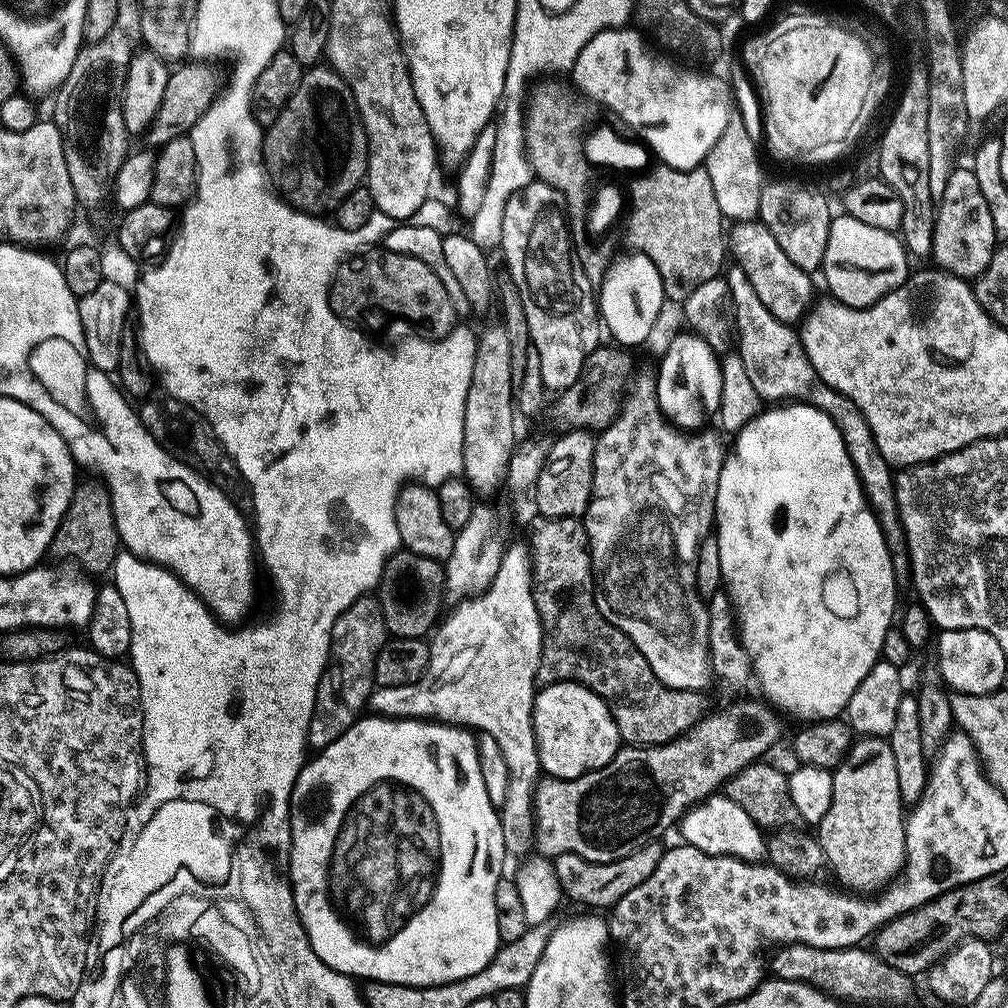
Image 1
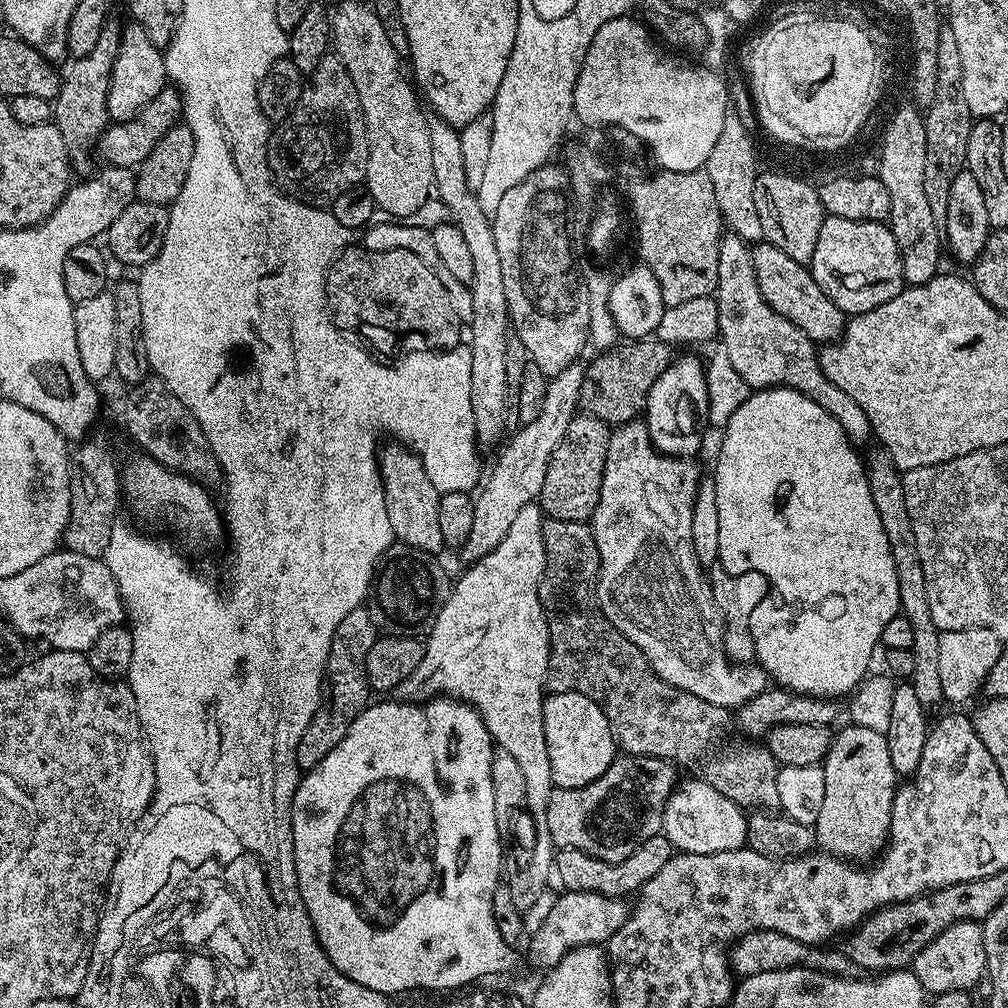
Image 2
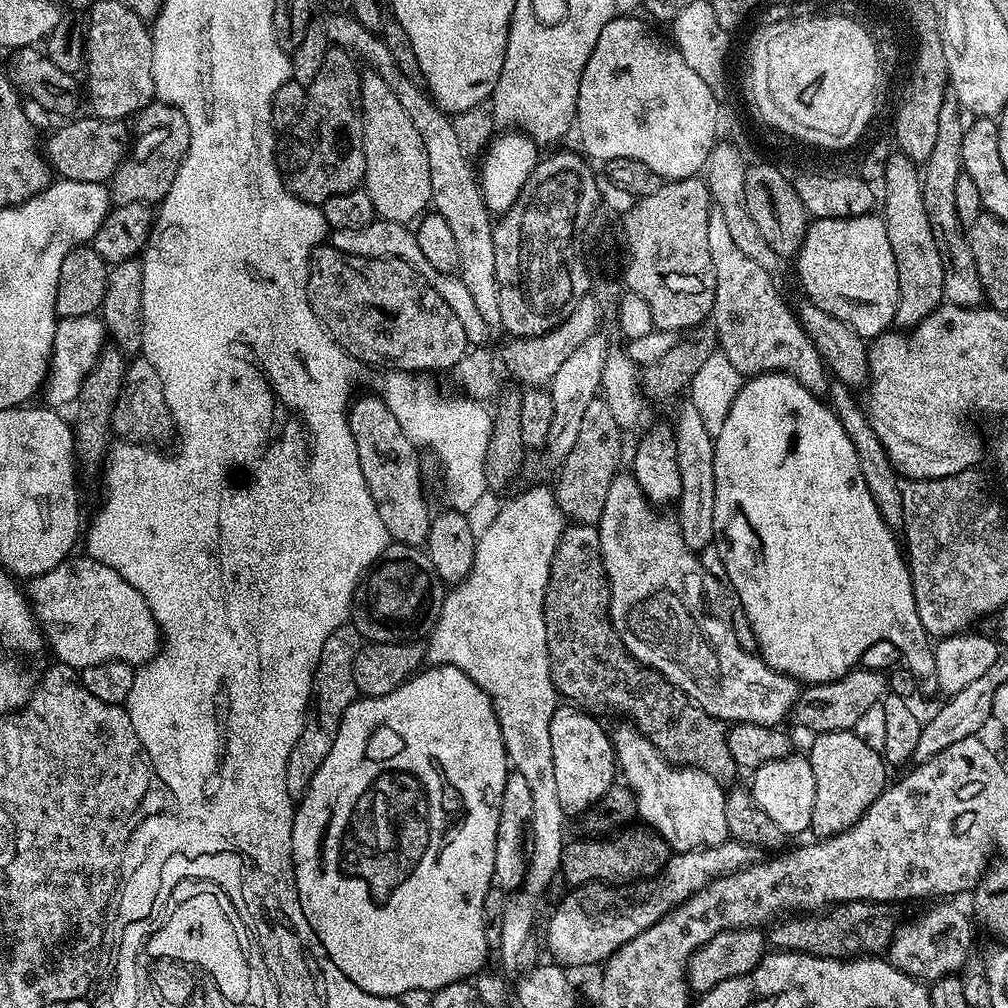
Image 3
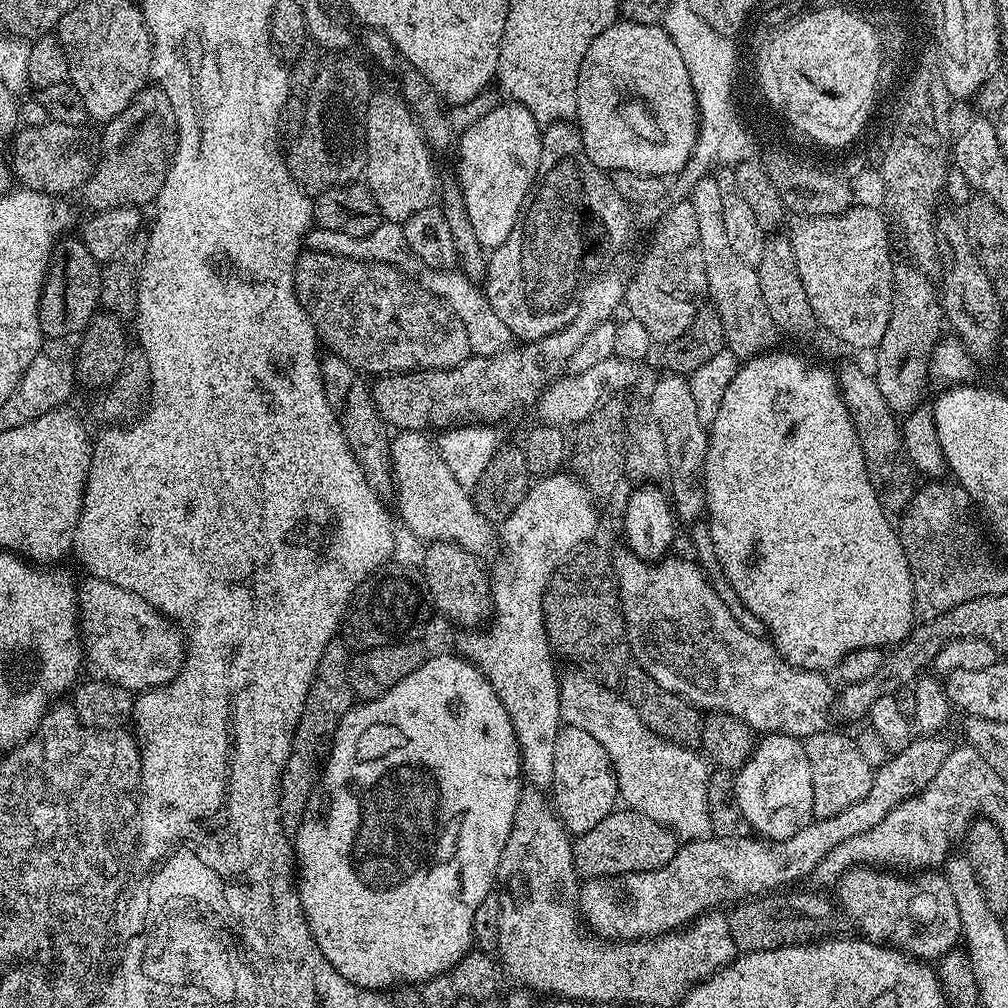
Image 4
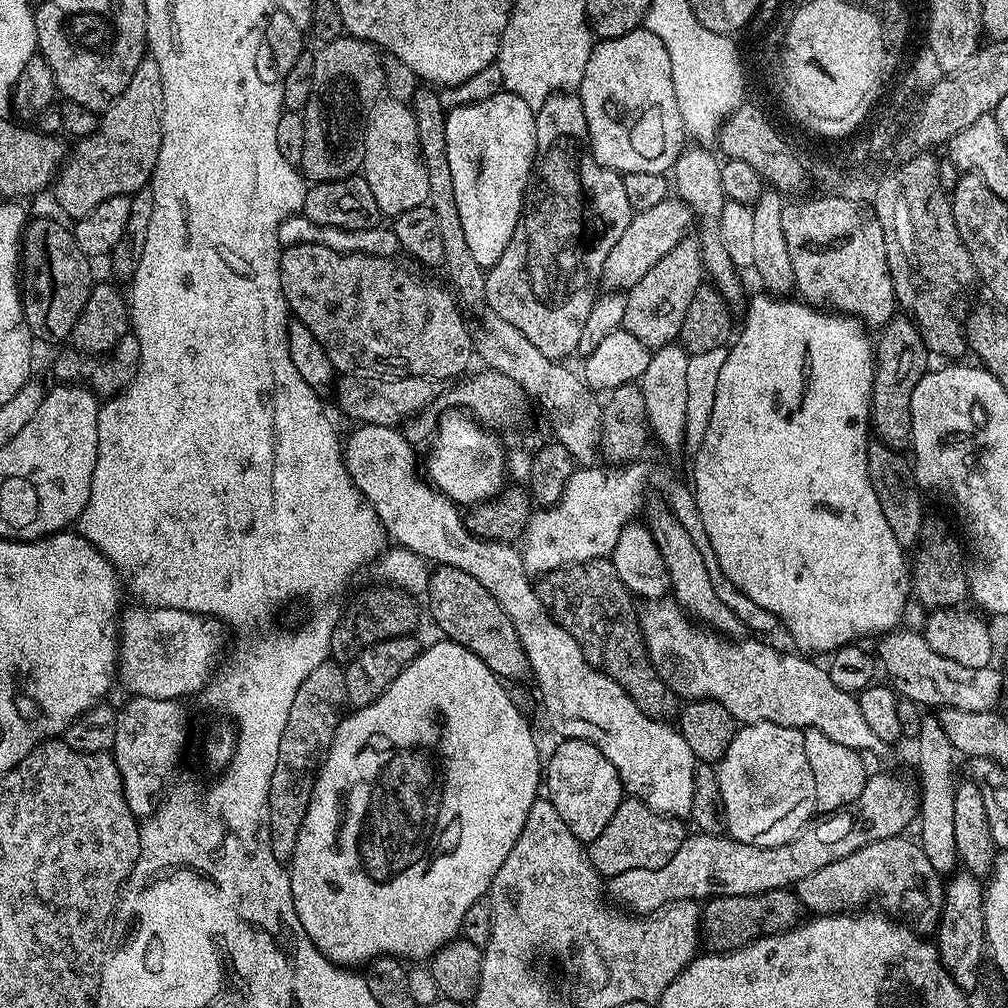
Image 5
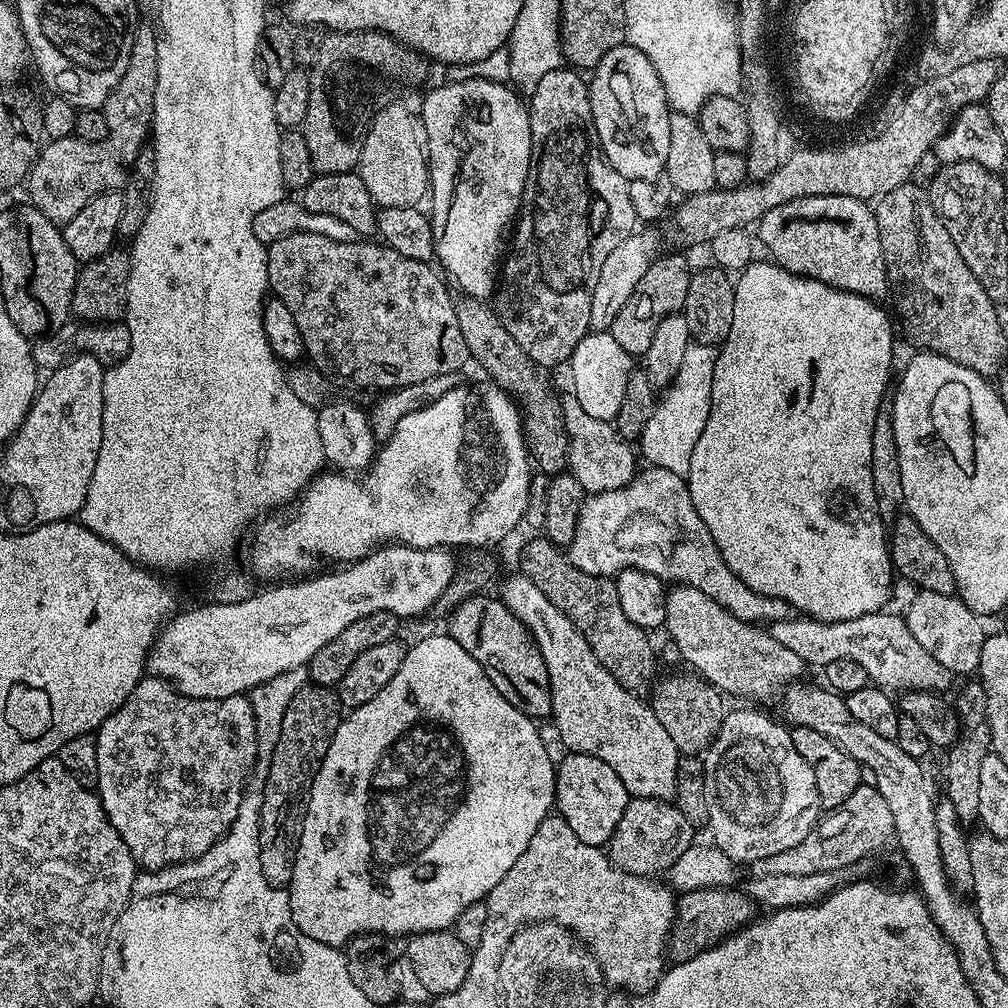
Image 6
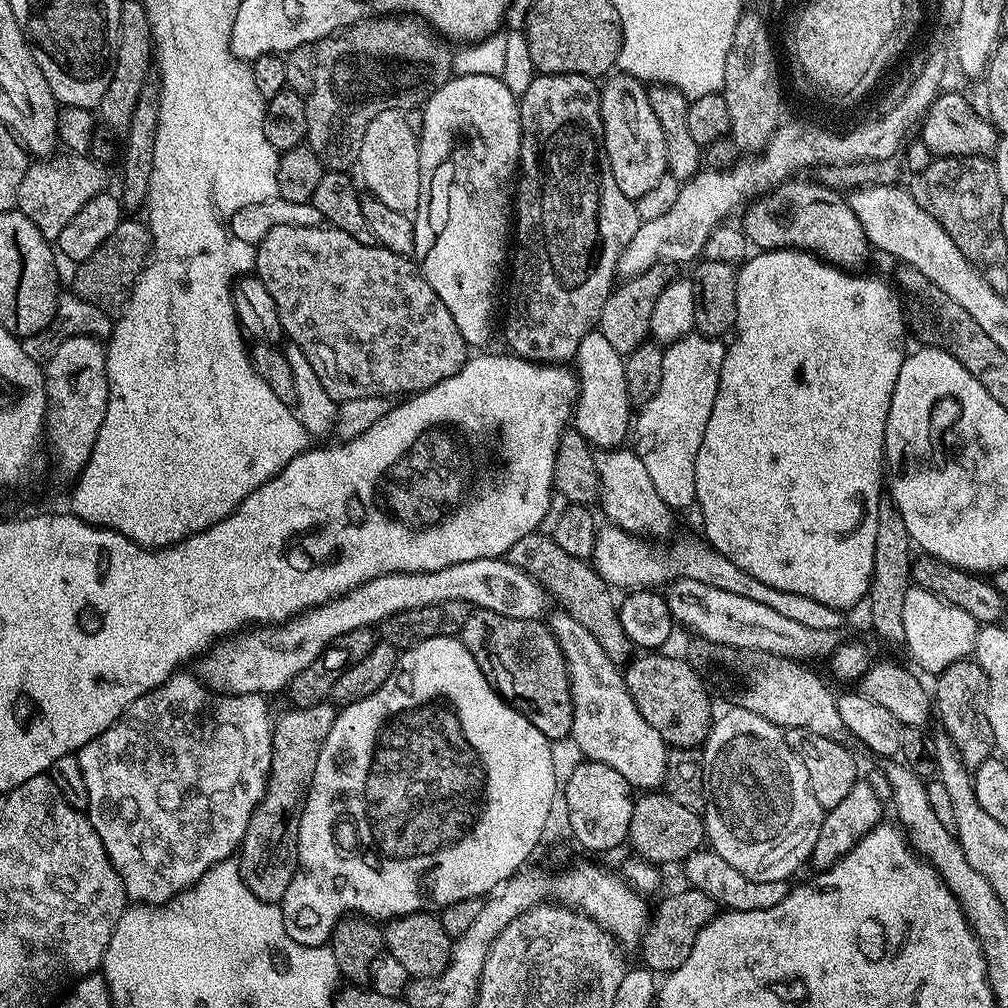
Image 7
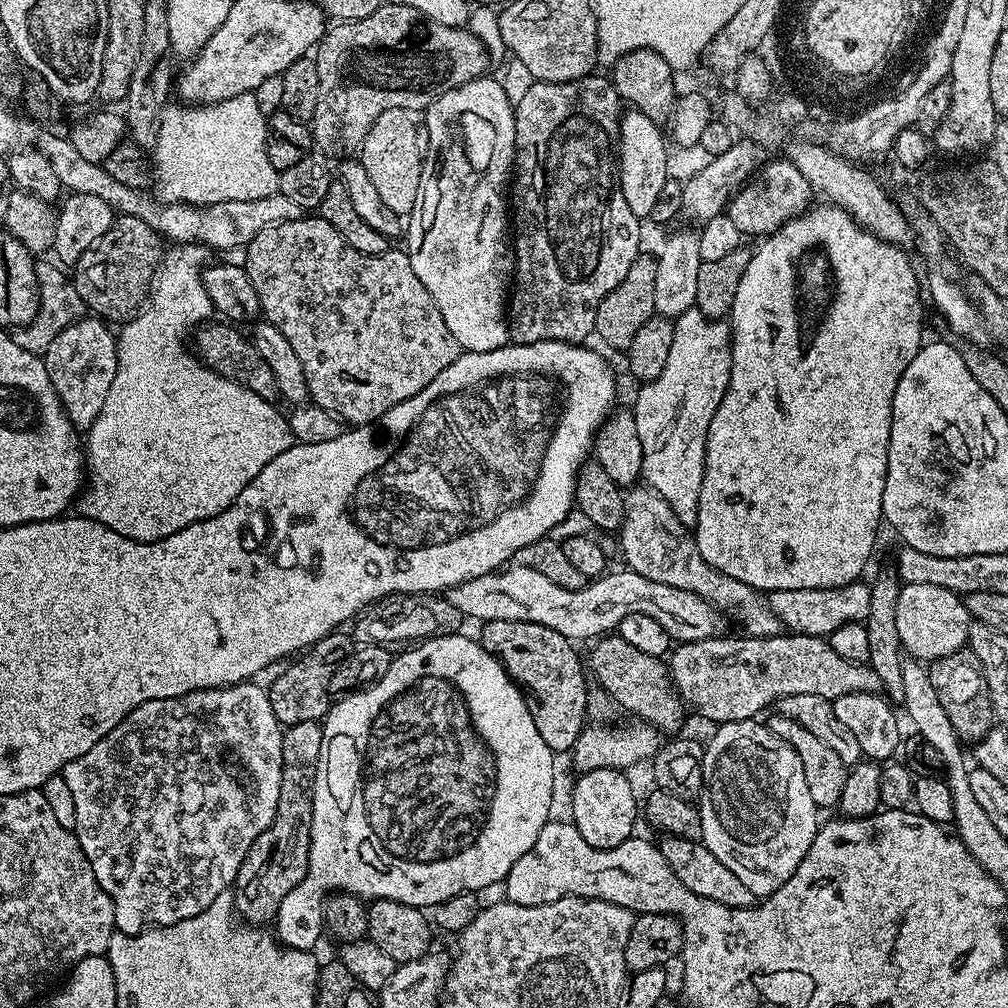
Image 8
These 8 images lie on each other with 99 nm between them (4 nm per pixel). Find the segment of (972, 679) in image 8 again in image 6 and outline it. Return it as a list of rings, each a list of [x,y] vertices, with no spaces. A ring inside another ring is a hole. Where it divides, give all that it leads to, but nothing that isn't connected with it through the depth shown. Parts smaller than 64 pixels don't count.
[[[979,682],[968,684],[964,693],[954,700],[954,707],[962,725],[962,735],[951,748],[947,749],[948,761],[944,764],[944,784],[948,787],[946,799],[954,802],[960,823],[974,825],[980,819],[978,797],[984,793],[984,758],[992,746],[992,731],[988,729],[988,713],[984,706],[984,685]]]

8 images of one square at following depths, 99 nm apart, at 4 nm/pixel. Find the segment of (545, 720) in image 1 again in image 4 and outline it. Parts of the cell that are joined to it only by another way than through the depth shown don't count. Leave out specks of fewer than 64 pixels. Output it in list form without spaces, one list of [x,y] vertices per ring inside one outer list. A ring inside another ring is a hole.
[[[564,724],[558,734],[558,742],[554,742],[554,778],[550,799],[557,818],[576,838],[594,830],[594,826],[598,826],[598,822],[611,814],[618,804],[616,771],[602,742],[573,724]]]

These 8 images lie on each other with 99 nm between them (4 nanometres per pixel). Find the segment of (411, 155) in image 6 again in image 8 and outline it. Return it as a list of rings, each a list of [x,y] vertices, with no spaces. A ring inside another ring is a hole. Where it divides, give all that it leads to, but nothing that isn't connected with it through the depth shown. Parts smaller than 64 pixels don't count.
[[[391,108],[386,114],[378,114],[378,122],[370,126],[358,153],[360,164],[370,182],[374,182],[382,202],[402,218],[417,211],[422,179],[422,136],[416,133],[412,116],[407,108]]]

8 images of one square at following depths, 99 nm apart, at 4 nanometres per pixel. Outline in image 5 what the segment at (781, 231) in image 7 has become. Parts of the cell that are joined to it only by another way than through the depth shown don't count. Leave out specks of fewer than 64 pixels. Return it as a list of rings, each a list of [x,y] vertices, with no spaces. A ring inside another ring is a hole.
[[[824,194],[818,198],[821,200],[800,199],[804,200],[798,201],[797,204],[785,203],[782,210],[782,231],[790,252],[794,288],[796,292],[800,291],[799,299],[824,310],[854,316],[869,329],[883,329],[884,325],[897,315],[898,305],[886,262],[886,242],[882,226],[876,217],[875,207],[868,205],[867,208],[854,200],[856,198],[849,198],[844,194]]]

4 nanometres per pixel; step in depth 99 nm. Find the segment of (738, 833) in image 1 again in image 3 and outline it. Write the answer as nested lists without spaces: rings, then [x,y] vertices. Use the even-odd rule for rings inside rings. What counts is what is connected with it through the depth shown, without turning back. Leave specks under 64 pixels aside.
[[[624,722],[621,728],[612,728],[610,735],[612,737],[612,749],[616,752],[616,762],[619,771],[622,773],[623,783],[627,785],[633,796],[638,798],[638,812],[641,817],[645,816],[649,820],[651,827],[660,835],[660,837],[668,843],[669,849],[673,853],[679,854],[682,852],[690,852],[693,850],[699,850],[701,848],[713,848],[716,844],[723,844],[725,840],[730,836],[730,825],[728,823],[728,805],[726,803],[726,792],[723,792],[721,781],[714,779],[710,774],[706,774],[702,770],[697,768],[686,768],[683,766],[673,766],[660,755],[660,752],[656,747],[644,737],[631,723]]]

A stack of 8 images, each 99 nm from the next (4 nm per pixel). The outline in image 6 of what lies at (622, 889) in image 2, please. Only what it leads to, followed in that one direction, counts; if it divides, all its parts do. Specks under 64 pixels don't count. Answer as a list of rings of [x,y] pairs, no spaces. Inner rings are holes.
[[[641,796],[629,799],[626,810],[622,810],[622,818],[618,826],[614,826],[614,834],[609,838],[606,851],[609,860],[624,872],[635,876],[649,878],[659,877],[659,872],[667,873],[686,854],[688,847],[694,843],[693,824],[678,810],[675,803]]]

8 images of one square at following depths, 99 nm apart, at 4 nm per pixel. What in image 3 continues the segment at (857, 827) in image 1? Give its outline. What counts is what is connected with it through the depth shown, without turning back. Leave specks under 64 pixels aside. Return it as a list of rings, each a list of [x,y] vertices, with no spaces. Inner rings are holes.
[[[849,730],[847,732],[825,732],[817,735],[816,740],[812,744],[812,753],[810,753],[810,759],[812,762],[812,769],[814,770],[814,814],[812,815],[812,827],[810,829],[811,835],[816,838],[827,838],[830,836],[837,836],[839,832],[845,832],[847,828],[852,828],[865,816],[868,812],[868,808],[879,798],[885,790],[886,785],[889,783],[890,777],[888,777],[888,771],[890,771],[889,765],[886,763],[883,755],[877,749],[871,748],[862,738],[858,738],[855,731]]]

